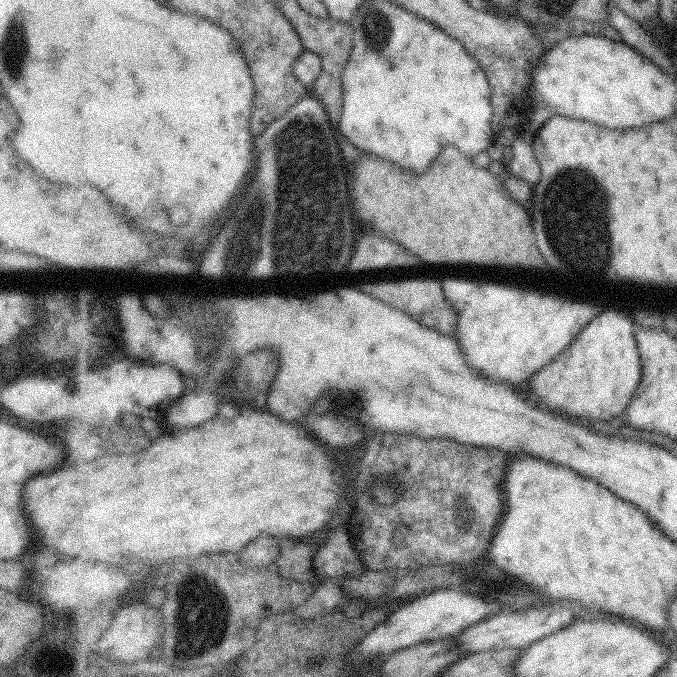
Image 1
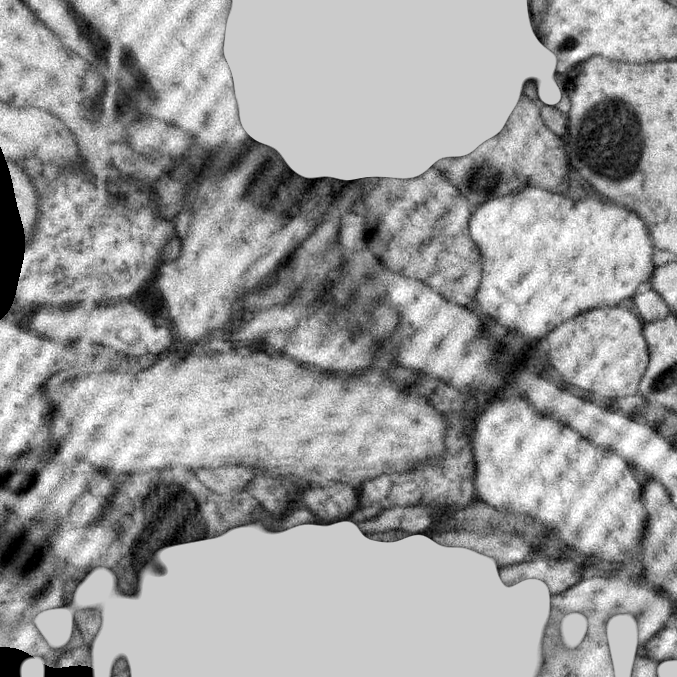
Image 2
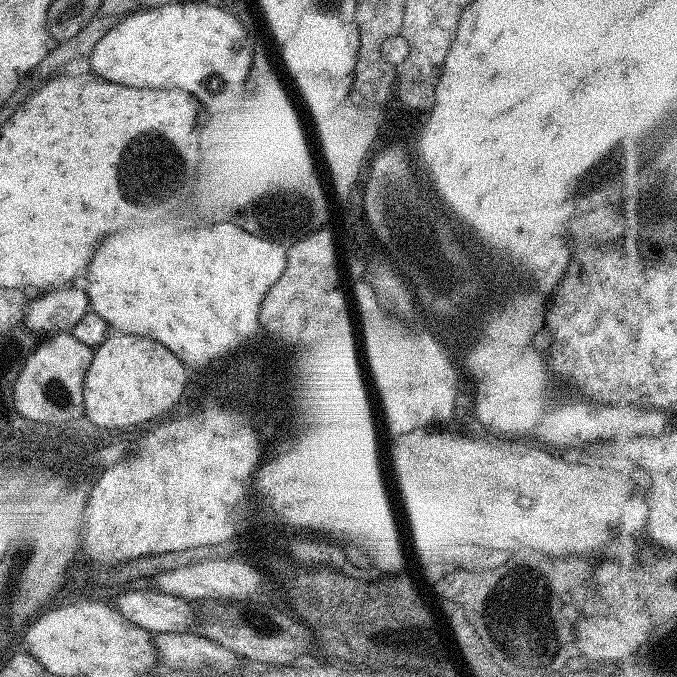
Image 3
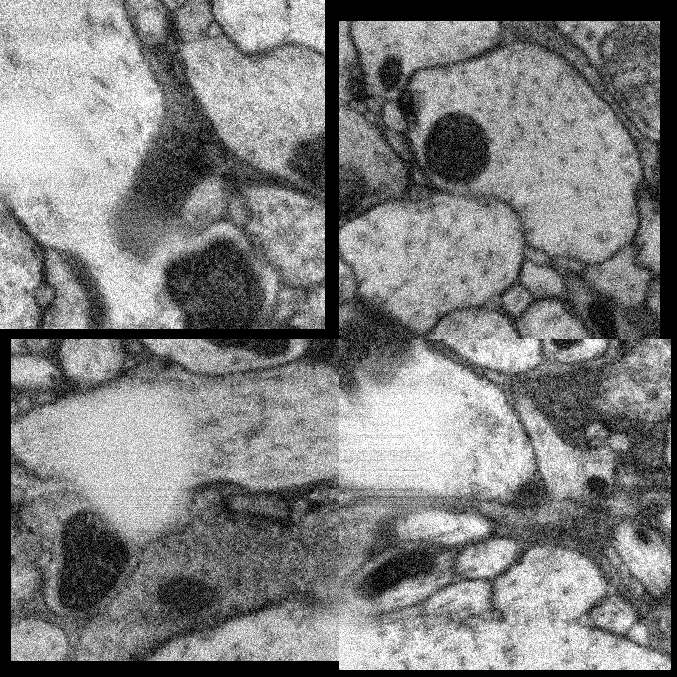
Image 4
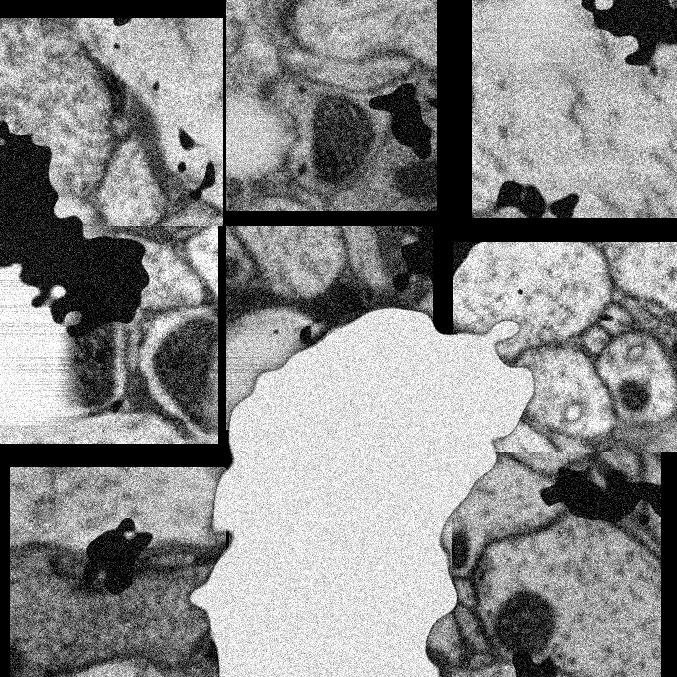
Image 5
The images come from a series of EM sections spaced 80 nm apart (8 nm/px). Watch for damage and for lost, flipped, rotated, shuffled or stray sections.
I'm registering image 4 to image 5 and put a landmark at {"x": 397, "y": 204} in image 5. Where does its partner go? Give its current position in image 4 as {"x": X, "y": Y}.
{"x": 146, "y": 619}

